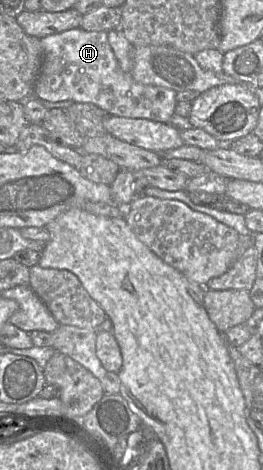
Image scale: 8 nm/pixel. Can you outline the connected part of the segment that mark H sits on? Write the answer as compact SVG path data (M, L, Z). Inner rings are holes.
M80 27L41 39L43 61L33 95L41 101L92 103L111 116L148 119L169 123L175 114L177 92L136 82L121 70L105 31L86 31Z

